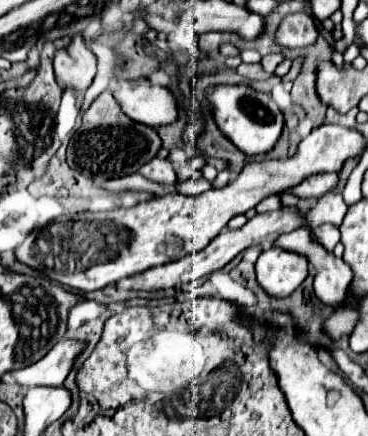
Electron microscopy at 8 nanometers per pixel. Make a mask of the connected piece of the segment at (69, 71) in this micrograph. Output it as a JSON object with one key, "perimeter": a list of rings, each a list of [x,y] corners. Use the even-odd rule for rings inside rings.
{"perimeter":[[[71,35],[71,43],[65,49],[55,51],[53,67],[63,89],[73,87],[85,91],[95,79],[97,57],[87,47],[81,35]]]}

